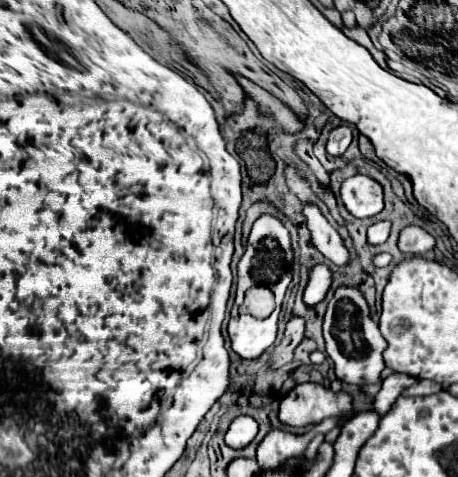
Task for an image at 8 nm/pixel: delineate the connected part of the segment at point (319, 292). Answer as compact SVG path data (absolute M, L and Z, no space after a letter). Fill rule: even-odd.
M317 265L311 269L311 275L309 275L309 283L307 283L307 289L305 289L305 303L307 305L315 305L319 303L327 291L329 291L329 285L331 285L331 271L327 265Z

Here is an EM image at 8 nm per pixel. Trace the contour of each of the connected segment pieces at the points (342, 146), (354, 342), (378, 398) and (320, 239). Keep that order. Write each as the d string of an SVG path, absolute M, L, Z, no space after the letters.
M341 125L341 127L337 127L337 129L331 131L329 143L327 143L327 151L329 151L331 155L335 155L335 157L343 155L349 145L351 145L351 129L349 129L349 127Z
M339 285L327 303L323 337L327 343L327 355L335 363L335 375L343 383L355 385L371 385L381 381L381 371L385 369L383 351L387 349L387 341L383 339L377 321L371 317L371 309L357 287Z
M393 373L389 375L383 385L381 385L381 391L375 395L375 409L379 409L379 413L385 413L387 409L391 409L391 405L395 403L395 399L415 383L417 379L411 377L411 375L405 375L405 373Z
M305 205L303 215L307 219L307 227L313 237L313 245L335 265L345 267L351 261L351 253L345 247L341 235L327 223L327 219L321 215L321 211L315 205Z

